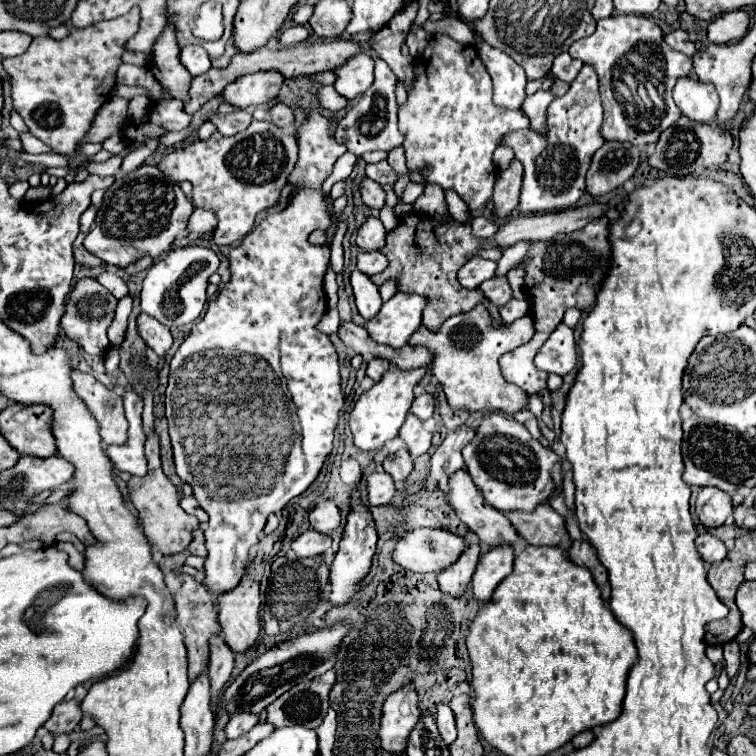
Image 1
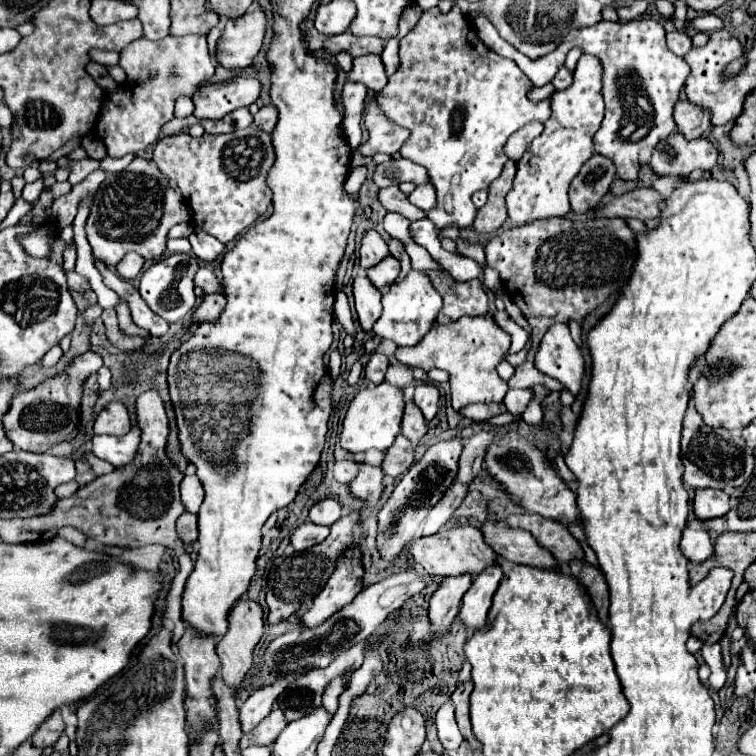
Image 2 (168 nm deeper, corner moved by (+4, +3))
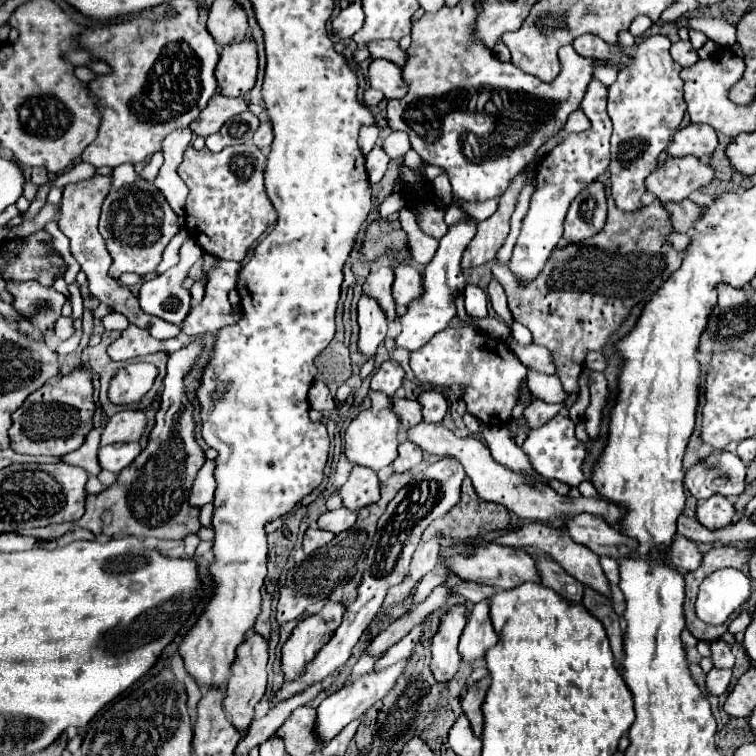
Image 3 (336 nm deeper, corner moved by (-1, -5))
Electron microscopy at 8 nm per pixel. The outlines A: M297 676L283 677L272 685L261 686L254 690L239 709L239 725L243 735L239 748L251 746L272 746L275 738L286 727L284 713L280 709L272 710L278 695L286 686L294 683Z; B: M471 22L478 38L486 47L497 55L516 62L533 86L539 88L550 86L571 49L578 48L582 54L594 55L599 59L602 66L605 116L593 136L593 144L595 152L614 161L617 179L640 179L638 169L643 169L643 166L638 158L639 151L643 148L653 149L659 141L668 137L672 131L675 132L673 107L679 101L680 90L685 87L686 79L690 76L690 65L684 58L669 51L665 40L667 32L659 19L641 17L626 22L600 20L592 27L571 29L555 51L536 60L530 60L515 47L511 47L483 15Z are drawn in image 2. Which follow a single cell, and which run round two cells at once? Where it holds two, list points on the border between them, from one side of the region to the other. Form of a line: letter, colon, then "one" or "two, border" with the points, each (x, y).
A: two, border (273, 710), (256, 726), (243, 733)
B: one

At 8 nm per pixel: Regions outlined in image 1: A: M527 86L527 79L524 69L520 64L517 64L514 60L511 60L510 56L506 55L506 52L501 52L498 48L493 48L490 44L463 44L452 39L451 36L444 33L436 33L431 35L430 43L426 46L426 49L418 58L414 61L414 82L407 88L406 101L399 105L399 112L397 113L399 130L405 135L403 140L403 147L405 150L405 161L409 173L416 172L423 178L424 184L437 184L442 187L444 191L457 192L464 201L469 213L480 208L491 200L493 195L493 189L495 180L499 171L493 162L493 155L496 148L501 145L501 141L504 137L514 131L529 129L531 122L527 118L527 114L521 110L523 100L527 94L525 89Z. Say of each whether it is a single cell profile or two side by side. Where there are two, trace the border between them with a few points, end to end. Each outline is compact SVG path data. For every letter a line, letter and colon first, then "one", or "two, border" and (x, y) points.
A: two, border (476, 44), (477, 56), (484, 64), (492, 82), (492, 99), (498, 105), (520, 109)

